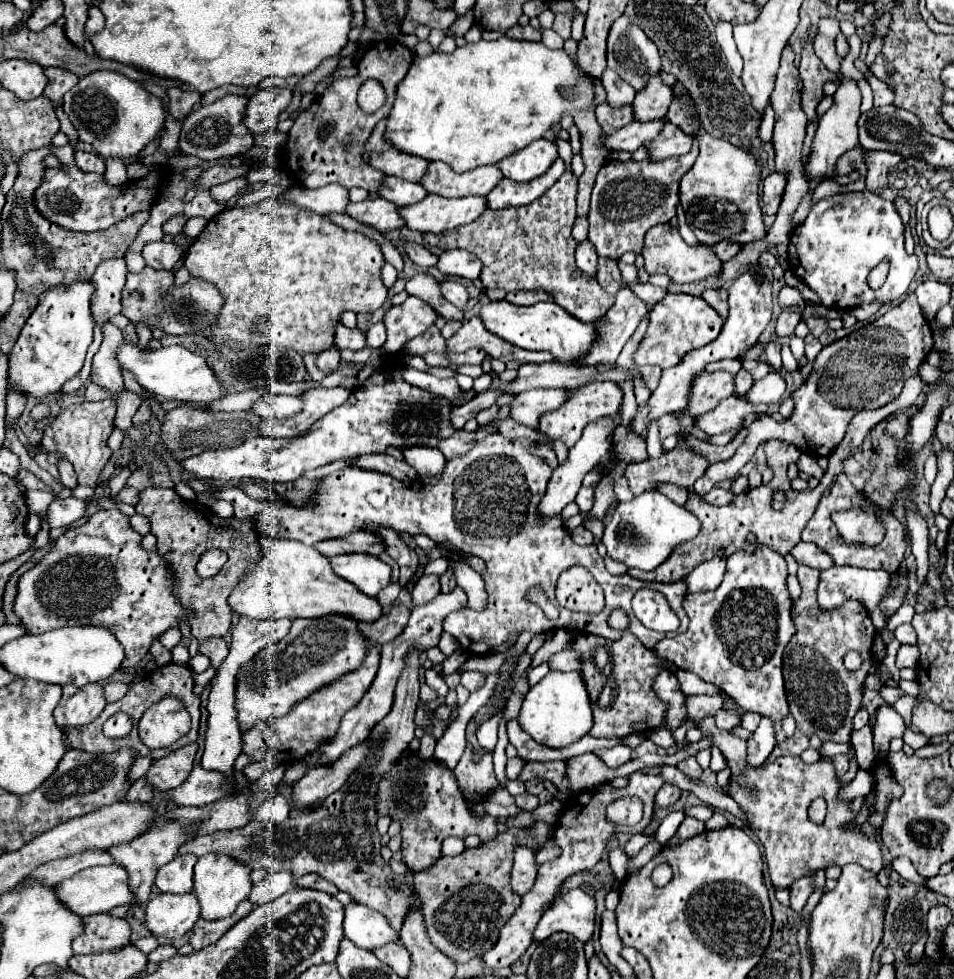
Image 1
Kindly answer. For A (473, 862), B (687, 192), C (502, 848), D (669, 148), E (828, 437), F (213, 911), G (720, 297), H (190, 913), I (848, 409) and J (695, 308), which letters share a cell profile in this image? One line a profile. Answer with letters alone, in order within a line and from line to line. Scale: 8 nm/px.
A C
B
D
E I
F
G
H
J

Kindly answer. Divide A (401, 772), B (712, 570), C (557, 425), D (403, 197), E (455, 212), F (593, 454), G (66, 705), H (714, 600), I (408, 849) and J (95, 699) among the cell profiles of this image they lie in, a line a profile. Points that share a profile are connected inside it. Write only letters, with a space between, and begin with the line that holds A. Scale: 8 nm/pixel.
A I
B
C
D
E
F
G J
H

